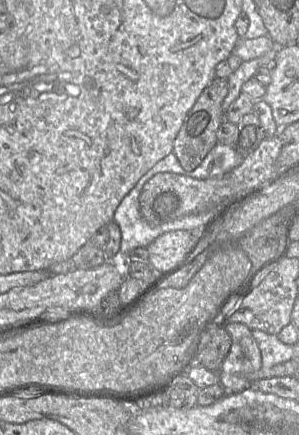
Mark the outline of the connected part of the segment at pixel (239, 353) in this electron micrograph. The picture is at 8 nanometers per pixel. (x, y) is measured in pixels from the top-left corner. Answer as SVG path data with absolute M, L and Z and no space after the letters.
M227 322L224 327L230 334L232 344L218 372L218 381L224 386L226 394L240 393L253 386L251 375L262 368L262 357L251 329L243 323Z

